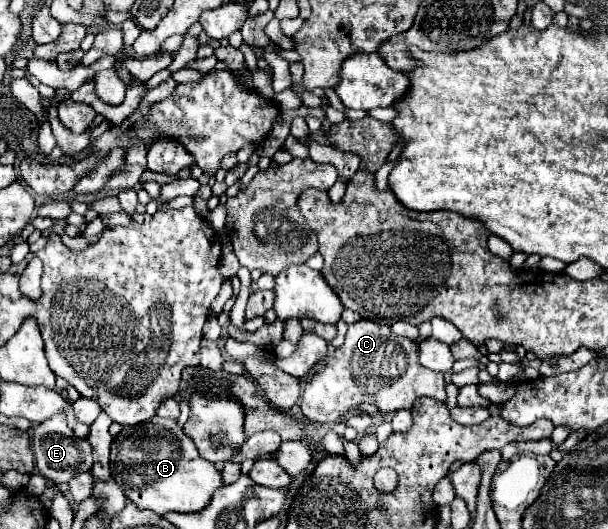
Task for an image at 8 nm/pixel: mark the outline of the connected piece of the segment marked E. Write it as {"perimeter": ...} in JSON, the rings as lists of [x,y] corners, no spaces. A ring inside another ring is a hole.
{"perimeter":[[[56,413],[54,417],[42,421],[38,427],[34,427],[34,433],[32,433],[32,449],[34,449],[38,471],[46,479],[52,479],[56,485],[70,481],[76,473],[90,471],[92,469],[92,449],[78,447],[78,445],[80,441],[74,437],[72,429],[68,427],[64,413]]]}

